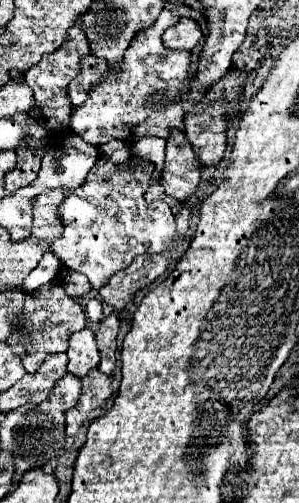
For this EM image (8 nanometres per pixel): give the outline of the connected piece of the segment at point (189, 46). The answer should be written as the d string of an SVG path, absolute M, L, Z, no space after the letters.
M181 18L175 26L167 28L163 34L163 44L167 48L179 48L179 50L193 50L195 44L201 40L201 28L193 18Z

